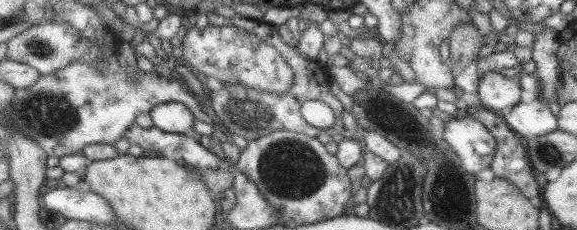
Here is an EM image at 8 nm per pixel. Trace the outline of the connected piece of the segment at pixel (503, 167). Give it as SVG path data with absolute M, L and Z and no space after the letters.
M479 104L468 108L466 115L477 119L494 136L496 142L495 154L489 167L494 174L494 178L499 177L500 179L505 179L508 183L515 185L519 193L528 199L534 207L538 209L543 207L545 203L541 198L542 182L534 169L532 169L532 166L530 166L527 151L524 148L523 138L517 133L514 133L514 131L506 125L502 117L497 116L494 112L490 112L488 108L484 108Z

